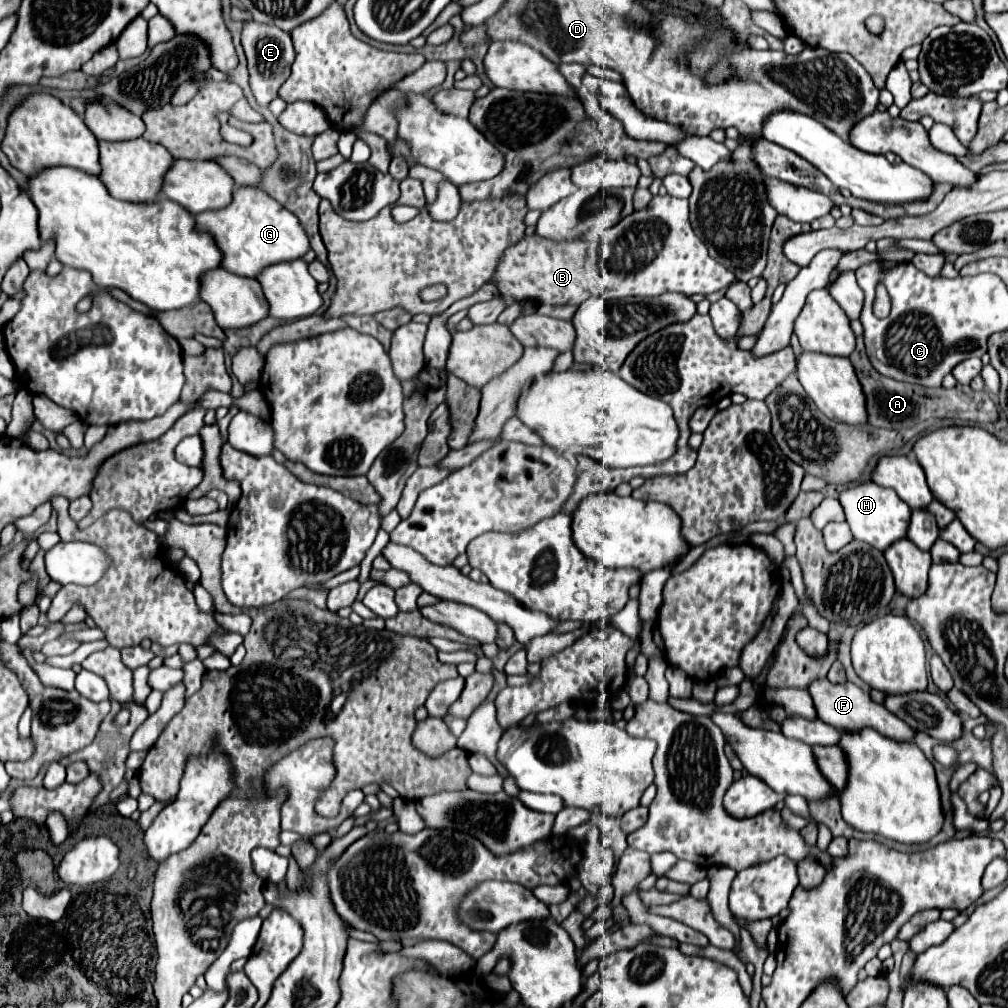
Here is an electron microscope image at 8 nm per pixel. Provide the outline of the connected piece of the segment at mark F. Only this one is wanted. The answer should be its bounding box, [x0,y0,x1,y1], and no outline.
[807,679,915,741]

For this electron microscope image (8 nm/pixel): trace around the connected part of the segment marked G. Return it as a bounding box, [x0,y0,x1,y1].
[195,187,309,277]

